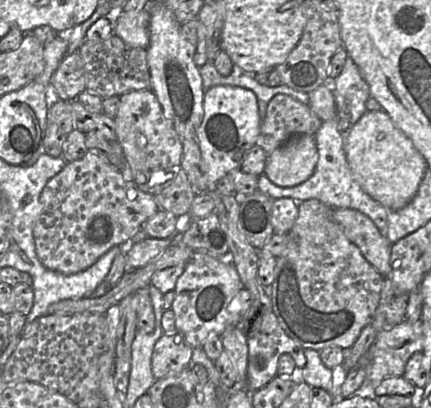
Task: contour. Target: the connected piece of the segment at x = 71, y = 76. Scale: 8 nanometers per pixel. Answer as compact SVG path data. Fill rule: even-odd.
M78 52L66 54L51 78L59 99L71 101L86 89L83 60Z

